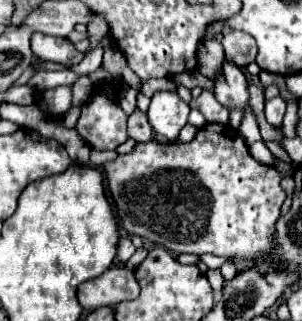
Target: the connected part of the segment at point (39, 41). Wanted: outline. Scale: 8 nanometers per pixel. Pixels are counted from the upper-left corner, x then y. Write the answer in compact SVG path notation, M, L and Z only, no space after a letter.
M32 34L32 52L40 60L48 62L60 62L68 68L78 64L82 60L82 52L78 52L66 38L56 38L56 36L46 36L46 34Z

